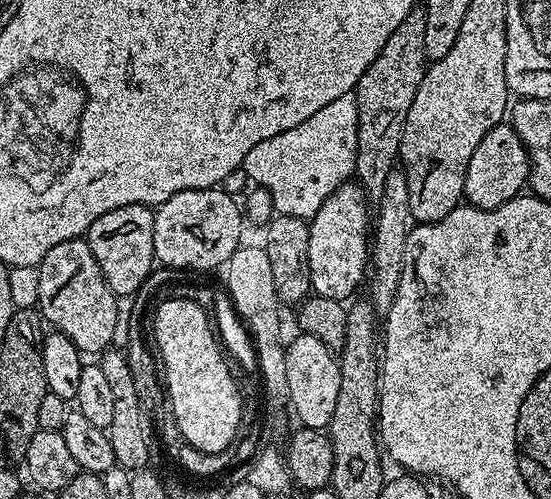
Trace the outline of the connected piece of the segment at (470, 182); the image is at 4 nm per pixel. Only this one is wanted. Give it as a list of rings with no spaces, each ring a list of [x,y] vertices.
[[[509,123],[495,126],[481,139],[465,173],[464,200],[472,207],[495,209],[515,199],[530,180],[530,159],[527,147]]]

